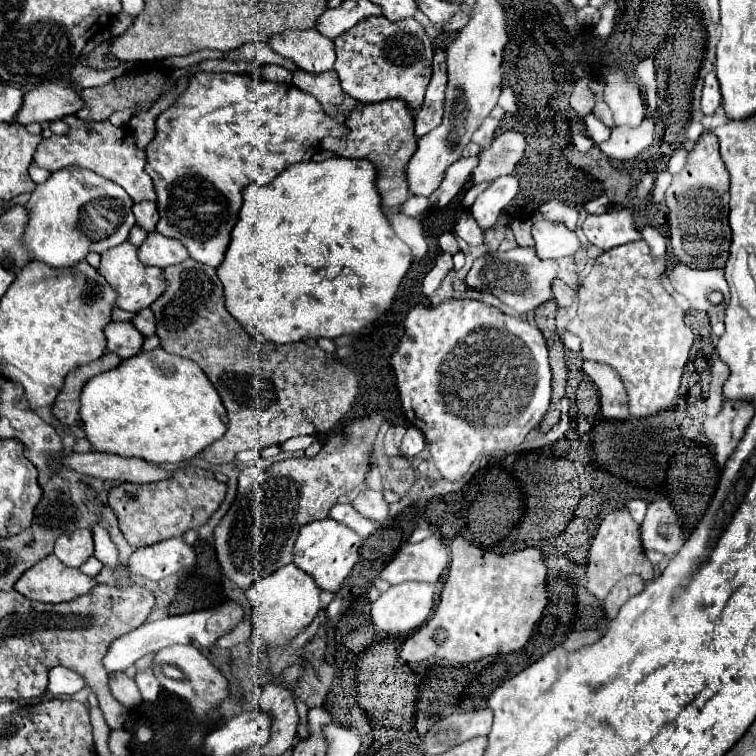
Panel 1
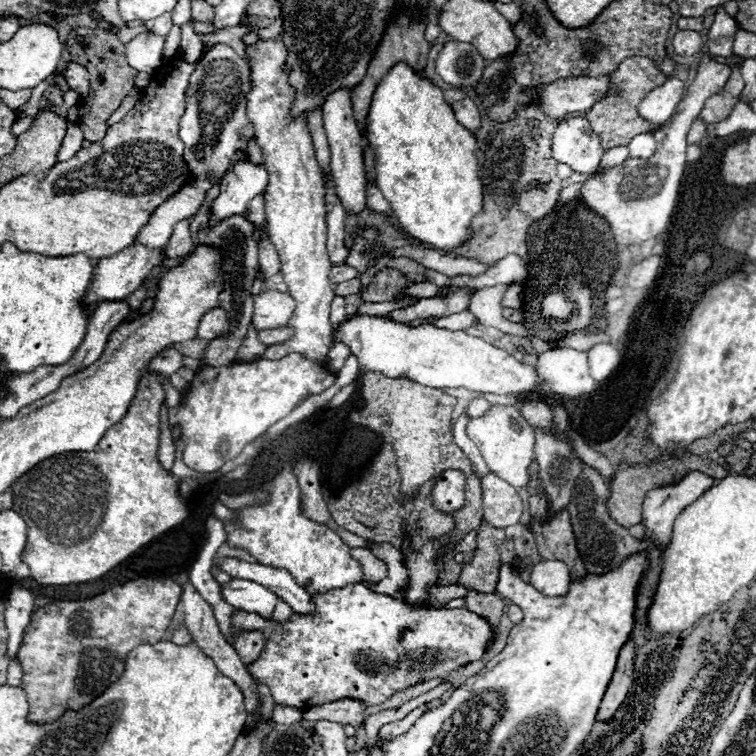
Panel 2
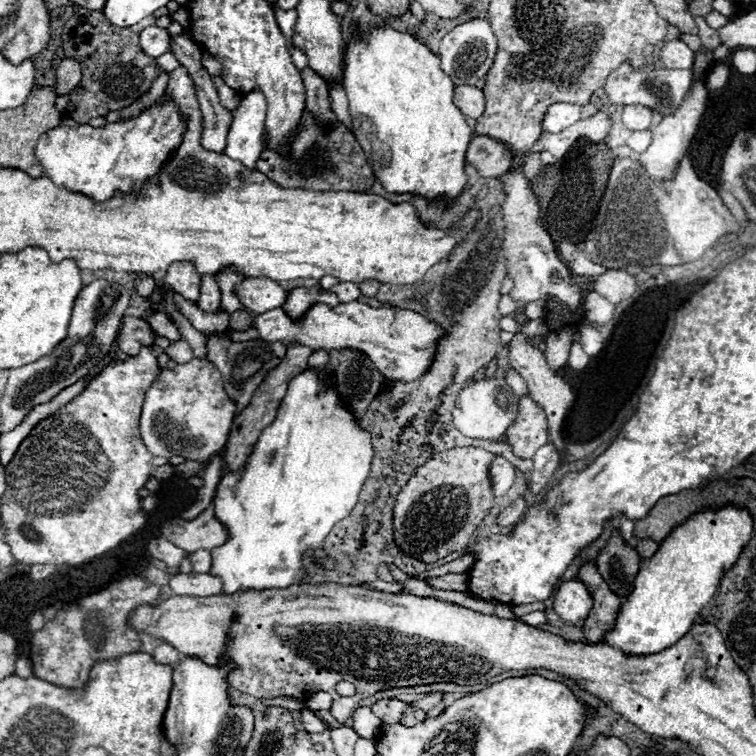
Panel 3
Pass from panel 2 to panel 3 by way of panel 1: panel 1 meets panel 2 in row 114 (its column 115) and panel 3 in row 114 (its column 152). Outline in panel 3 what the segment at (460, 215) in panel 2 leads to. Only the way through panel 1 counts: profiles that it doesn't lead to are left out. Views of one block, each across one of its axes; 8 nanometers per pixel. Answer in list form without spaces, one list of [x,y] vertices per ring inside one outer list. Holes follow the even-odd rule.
[[[370,26],[364,36],[356,30],[346,44],[342,82],[350,104],[350,118],[354,120],[354,136],[368,152],[370,168],[386,192],[412,192],[426,198],[446,196],[448,200],[462,192],[468,182],[464,172],[466,150],[474,132],[454,104],[454,82],[440,70],[440,58],[426,44],[394,28]]]

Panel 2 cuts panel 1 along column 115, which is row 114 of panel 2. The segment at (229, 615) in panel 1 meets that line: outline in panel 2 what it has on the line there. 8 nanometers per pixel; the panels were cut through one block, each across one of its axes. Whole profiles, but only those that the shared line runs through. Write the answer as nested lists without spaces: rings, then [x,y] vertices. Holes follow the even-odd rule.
[[[670,76],[662,86],[658,86],[656,90],[652,90],[638,106],[638,112],[642,114],[642,118],[650,120],[654,126],[662,126],[666,120],[670,120],[670,116],[674,114],[676,106],[682,102],[684,98],[684,82]]]

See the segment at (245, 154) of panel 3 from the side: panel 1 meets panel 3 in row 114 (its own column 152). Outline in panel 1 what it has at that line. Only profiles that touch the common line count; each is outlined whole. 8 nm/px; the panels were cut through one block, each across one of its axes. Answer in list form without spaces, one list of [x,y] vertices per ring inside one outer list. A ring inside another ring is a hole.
[[[150,232],[144,238],[142,246],[138,248],[138,258],[146,266],[166,268],[184,262],[188,258],[188,250],[174,238],[166,238],[158,232]]]

